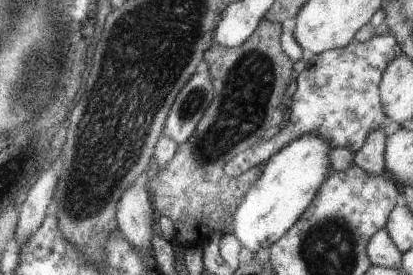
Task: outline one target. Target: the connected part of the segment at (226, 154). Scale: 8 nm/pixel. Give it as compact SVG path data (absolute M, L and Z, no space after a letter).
M262 19L256 31L246 39L239 47L228 48L214 43L206 53L204 61L208 63L208 71L212 75L212 87L214 97L208 105L206 113L198 124L194 134L184 143L178 145L176 154L168 165L162 169L151 172L146 180L148 194L152 209L156 217L166 216L174 223L176 229L175 238L182 245L198 247L203 245L207 232L220 231L228 234L232 231L232 217L238 209L240 201L244 199L244 193L260 175L242 175L242 177L229 177L224 173L224 165L252 147L270 133L281 128L286 121L287 112L283 104L293 89L292 59L284 53L280 43L281 33L285 24Z

